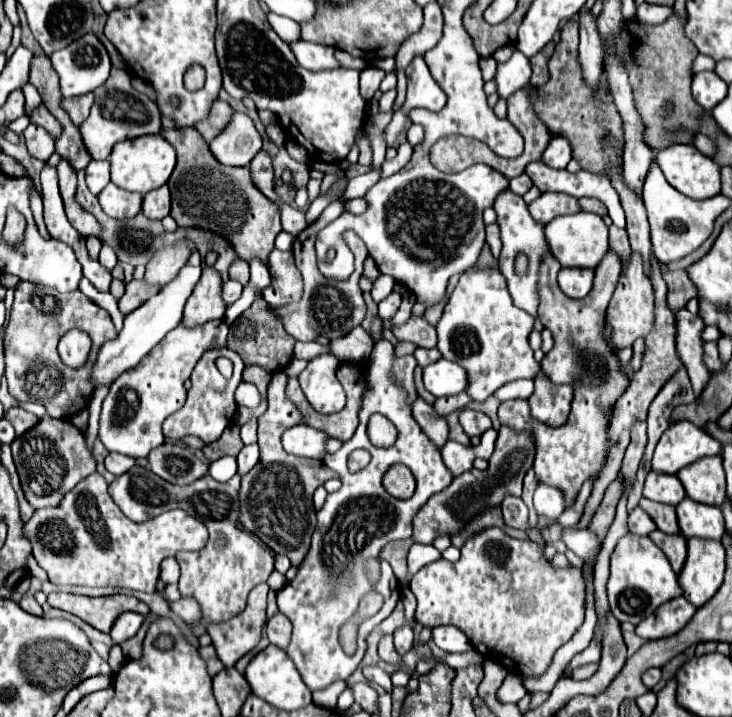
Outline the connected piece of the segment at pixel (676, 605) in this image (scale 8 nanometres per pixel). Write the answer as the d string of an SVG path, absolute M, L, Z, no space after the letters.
M684 596L674 598L666 604L662 604L656 610L656 616L652 614L652 616L644 618L636 626L636 634L644 640L658 640L658 638L672 636L690 622L694 612L696 612L696 608Z

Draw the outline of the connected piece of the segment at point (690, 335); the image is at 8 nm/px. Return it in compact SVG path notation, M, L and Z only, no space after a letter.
M686 308L674 312L674 318L676 318L676 354L690 376L694 394L700 396L702 388L710 380L710 372L702 364L702 330L704 330L702 318L698 314L690 314Z

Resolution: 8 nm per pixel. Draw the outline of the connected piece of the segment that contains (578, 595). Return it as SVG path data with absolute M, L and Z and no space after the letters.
M496 526L484 528L482 532L478 532L478 534L474 534L472 538L468 538L468 540L464 542L464 546L460 548L460 552L462 552L462 556L460 556L458 562L448 562L448 560L440 558L440 560L432 562L414 574L414 578L412 578L412 582L410 582L410 590L414 592L414 596L416 596L416 600L418 600L416 622L420 622L422 626L428 626L428 628L434 628L434 626L440 626L440 624L452 624L452 626L460 628L460 630L468 636L468 640L472 642L474 650L480 652L484 658L490 658L490 660L498 662L500 666L504 666L506 670L518 672L520 676L534 676L534 678L542 676L542 674L548 670L548 666L552 664L554 652L556 652L562 644L566 644L566 642L578 632L578 628L580 628L582 622L584 622L584 580L582 580L582 572L576 570L576 568L570 568L570 570L554 570L554 568L550 566L550 562L542 556L542 550L540 550L534 542L510 538L508 534L504 534L504 530L500 530L500 528L496 528Z

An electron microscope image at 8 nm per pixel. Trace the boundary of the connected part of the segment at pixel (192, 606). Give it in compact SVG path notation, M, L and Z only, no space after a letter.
M180 598L178 602L170 602L170 608L174 614L178 614L182 620L186 622L200 622L202 614L200 614L200 608L198 608L198 602L194 602L192 598Z

